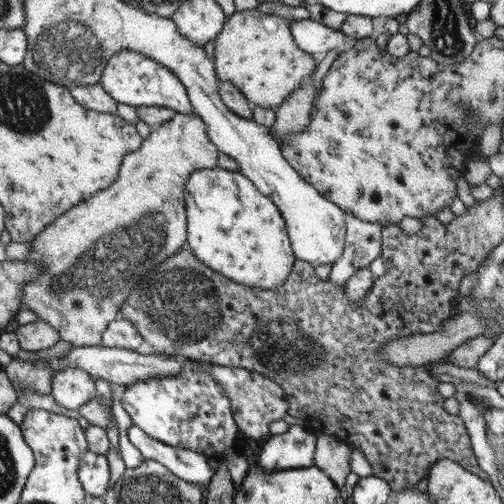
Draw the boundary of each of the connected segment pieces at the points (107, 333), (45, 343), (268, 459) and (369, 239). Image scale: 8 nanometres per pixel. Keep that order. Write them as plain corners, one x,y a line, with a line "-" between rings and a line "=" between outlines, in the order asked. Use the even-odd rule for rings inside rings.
117,317
107,323
100,340
101,346
136,351
143,355
157,355
158,352
141,338
139,330
127,320
=
41,320
20,324
14,333
19,346
36,355
51,348
60,339
57,331
=
303,424
290,426
284,434
271,435
257,454
258,470
301,469
313,465
316,434
=
351,211
344,212
346,228
341,256
331,265
329,282
341,286
360,268
367,268
381,252
381,229
377,223
363,221

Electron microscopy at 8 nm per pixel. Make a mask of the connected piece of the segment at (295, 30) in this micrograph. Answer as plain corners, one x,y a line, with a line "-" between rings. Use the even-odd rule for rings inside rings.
310,18
291,21
288,26
295,45
309,55
327,53
329,50
343,53
358,42
349,39
339,29
331,29

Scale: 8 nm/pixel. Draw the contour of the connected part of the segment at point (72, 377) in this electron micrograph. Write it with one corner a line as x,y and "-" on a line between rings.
63,368
51,377
49,395
61,409
77,411
96,394
93,379
81,368

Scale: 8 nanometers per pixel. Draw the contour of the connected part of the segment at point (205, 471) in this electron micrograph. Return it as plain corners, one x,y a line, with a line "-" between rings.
129,426
126,435
130,444
143,457
152,462
159,462
181,480
204,487
217,469
217,459
208,458
185,448
174,448
163,444
143,433
137,426

